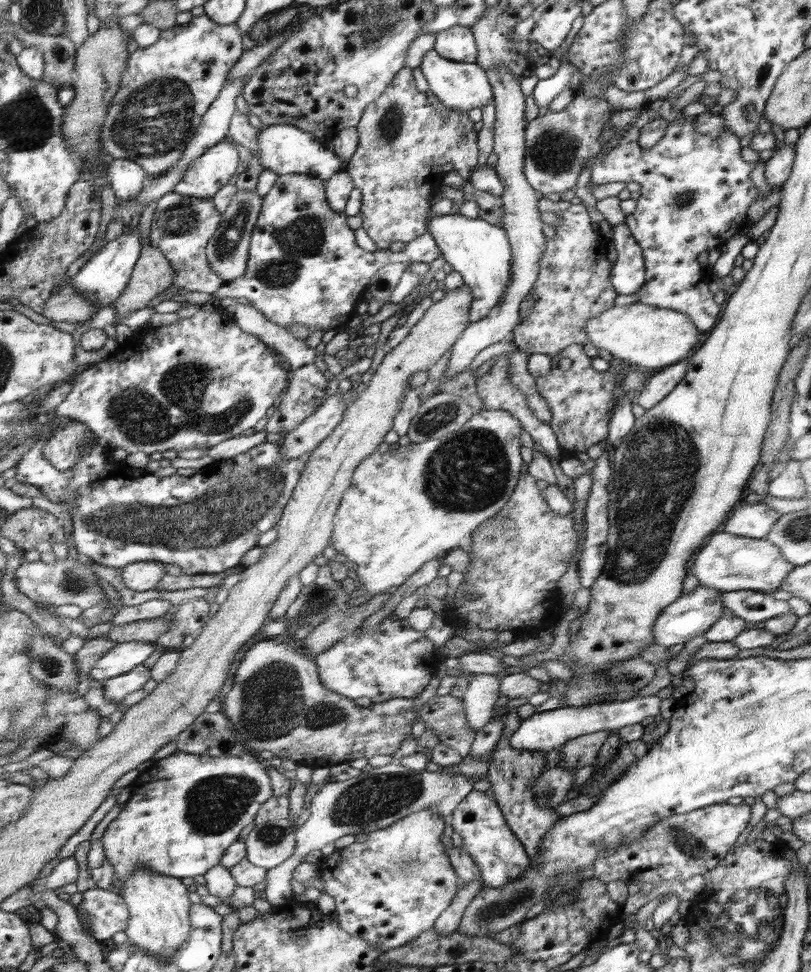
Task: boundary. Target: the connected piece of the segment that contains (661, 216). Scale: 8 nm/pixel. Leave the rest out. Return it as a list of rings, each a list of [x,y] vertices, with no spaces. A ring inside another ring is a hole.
[[[665,100],[658,111],[651,109],[649,106],[636,108],[636,109],[624,109],[619,112],[615,112],[612,114],[610,118],[610,122],[608,122],[607,126],[604,126],[604,133],[600,136],[600,143],[602,143],[602,147],[612,138],[614,137],[619,130],[624,129],[624,132],[621,133],[621,140],[619,143],[613,147],[609,152],[606,152],[605,155],[600,155],[594,158],[588,158],[584,167],[591,169],[591,185],[601,185],[604,183],[611,182],[638,182],[642,187],[640,192],[640,198],[638,198],[638,206],[633,214],[627,216],[625,224],[627,228],[631,231],[632,237],[637,241],[639,246],[642,248],[644,254],[644,265],[647,271],[647,282],[644,284],[643,288],[639,290],[638,293],[634,294],[638,297],[638,301],[640,303],[648,303],[650,306],[655,307],[664,307],[670,310],[678,310],[680,312],[684,312],[684,314],[688,315],[688,318],[692,318],[692,322],[696,324],[696,328],[698,330],[702,330],[702,332],[706,330],[710,330],[710,328],[714,328],[716,323],[718,322],[718,318],[720,318],[720,312],[722,312],[722,308],[720,308],[720,304],[716,304],[714,300],[712,300],[712,292],[706,288],[706,286],[702,286],[704,282],[700,282],[702,280],[702,266],[698,264],[698,254],[702,254],[702,252],[712,251],[712,248],[718,249],[722,247],[724,242],[727,242],[740,228],[742,228],[742,224],[744,224],[744,218],[746,218],[746,210],[748,210],[748,206],[754,202],[754,200],[758,200],[758,188],[754,185],[751,178],[751,171],[753,168],[759,165],[759,163],[763,163],[765,165],[764,160],[758,160],[758,162],[744,162],[742,160],[742,156],[740,156],[740,142],[738,142],[738,136],[736,134],[732,134],[730,130],[723,129],[721,132],[717,134],[698,134],[696,130],[694,130],[694,117],[696,116],[684,116],[682,110],[673,111],[674,101],[676,100]],[[658,118],[664,118],[664,120],[668,120],[668,127],[666,128],[666,133],[662,136],[662,139],[656,143],[656,145],[651,148],[644,149],[642,146],[638,144],[638,138],[640,138],[640,130],[646,126],[646,123],[652,122],[652,120],[656,120]]]

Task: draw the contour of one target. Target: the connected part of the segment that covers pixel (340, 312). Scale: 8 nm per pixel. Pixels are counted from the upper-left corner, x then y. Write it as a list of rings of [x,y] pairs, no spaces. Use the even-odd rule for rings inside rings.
[[[283,174],[278,175],[274,186],[263,197],[262,209],[249,245],[246,273],[241,278],[224,283],[215,296],[218,299],[247,298],[248,305],[282,328],[300,323],[308,327],[311,334],[318,329],[326,332],[354,316],[356,302],[362,300],[368,284],[380,268],[398,262],[430,264],[440,256],[441,251],[430,234],[422,234],[415,241],[406,243],[401,252],[391,252],[390,249],[375,252],[362,250],[355,242],[355,231],[349,227],[345,212],[339,214],[327,202],[324,179],[307,174]]]

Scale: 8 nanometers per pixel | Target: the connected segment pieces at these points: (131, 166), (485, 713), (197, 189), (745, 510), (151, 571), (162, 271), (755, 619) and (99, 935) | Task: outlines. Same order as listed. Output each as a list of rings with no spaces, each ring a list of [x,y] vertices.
[[[112,159],[108,165],[108,180],[119,201],[133,200],[148,185],[147,172],[130,159]]]
[[[478,673],[472,675],[472,680],[466,688],[463,702],[468,724],[475,733],[494,718],[494,706],[499,698],[500,680],[493,674]]]
[[[226,141],[216,143],[212,148],[208,148],[200,158],[196,158],[196,160],[190,162],[190,168],[182,174],[182,180],[178,182],[174,192],[181,195],[212,200],[214,194],[216,194],[224,184],[230,183],[231,180],[235,178],[234,173],[239,162],[241,162],[239,151],[234,144]]]
[[[740,501],[740,505],[732,510],[730,519],[724,521],[722,531],[728,531],[741,537],[764,539],[772,532],[774,523],[782,515],[765,503]]]
[[[158,561],[135,562],[121,569],[122,582],[134,592],[146,592],[156,588],[166,574],[165,563]]]
[[[150,244],[142,247],[125,292],[110,304],[116,309],[116,320],[112,324],[117,326],[120,317],[146,307],[150,300],[175,283],[176,276],[177,271],[162,251]]]
[[[737,590],[722,592],[722,599],[727,612],[734,613],[751,625],[793,612],[787,601],[775,599],[772,593]]]
[[[102,888],[83,892],[78,912],[90,922],[90,934],[99,941],[110,940],[128,928],[129,910],[126,901],[116,892]]]

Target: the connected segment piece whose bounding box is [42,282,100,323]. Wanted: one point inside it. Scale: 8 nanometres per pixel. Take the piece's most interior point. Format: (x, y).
(68, 306)

